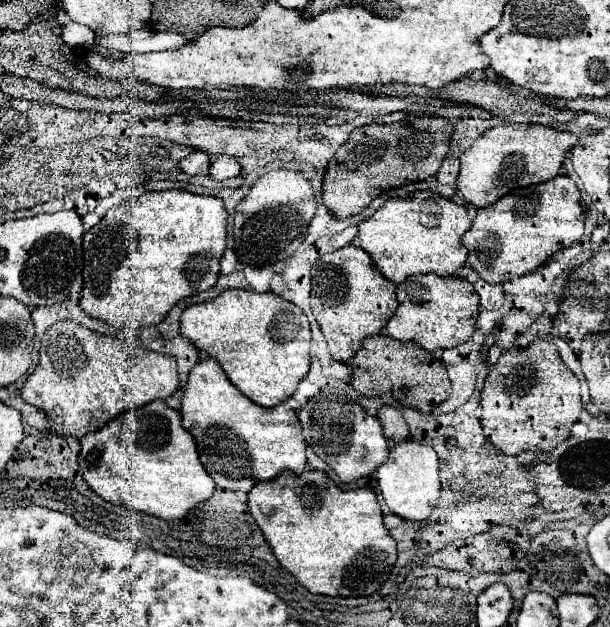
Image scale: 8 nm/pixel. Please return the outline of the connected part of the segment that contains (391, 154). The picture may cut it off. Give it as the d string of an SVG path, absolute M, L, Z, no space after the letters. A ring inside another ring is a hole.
M409 114L403 122L397 124L369 124L367 128L359 128L335 152L335 156L327 166L323 178L323 204L331 210L335 218L345 220L349 216L363 212L371 204L371 200L377 198L383 190L399 188L433 176L439 170L443 156L447 154L447 146L449 146L447 138L451 138L451 134L453 134L453 124L447 118L429 118L429 116L413 116L413 114Z

